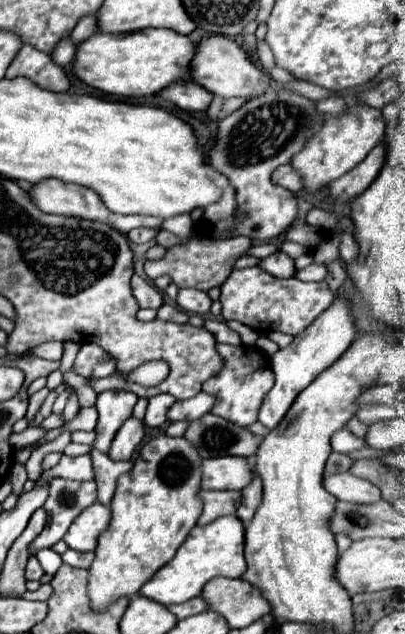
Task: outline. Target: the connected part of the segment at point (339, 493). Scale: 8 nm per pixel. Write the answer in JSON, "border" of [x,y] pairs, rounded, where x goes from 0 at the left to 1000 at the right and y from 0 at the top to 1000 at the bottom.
{"border":[[[857,743],[802,752],[798,768],[827,781],[837,790],[857,793],[931,793],[941,790],[941,774],[921,762],[886,756]]]}

